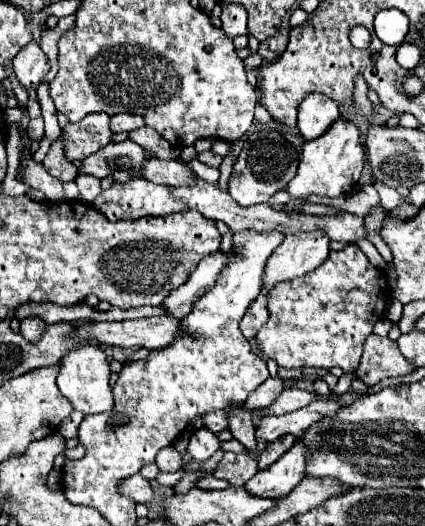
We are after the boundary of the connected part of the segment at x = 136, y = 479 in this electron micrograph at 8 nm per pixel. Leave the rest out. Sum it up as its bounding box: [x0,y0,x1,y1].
[120,475,160,503]

